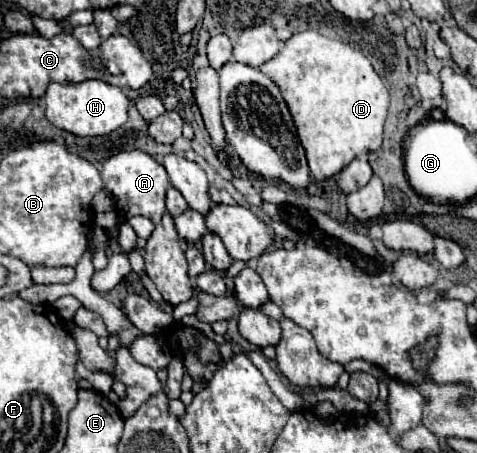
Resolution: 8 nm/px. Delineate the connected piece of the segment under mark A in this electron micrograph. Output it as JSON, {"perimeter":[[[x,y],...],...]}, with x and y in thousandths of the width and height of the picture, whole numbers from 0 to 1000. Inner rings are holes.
{"perimeter":[[[277,331],[277,336],[247,336],[231,344],[218,366],[214,366],[214,397],[218,415],[239,433],[239,455],[243,468],[256,481],[277,481],[277,477],[306,477],[319,490],[331,490],[340,472],[348,468],[348,419],[356,411],[352,384],[340,362],[331,362],[314,340],[298,331]]]}

